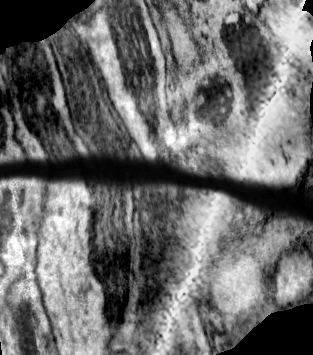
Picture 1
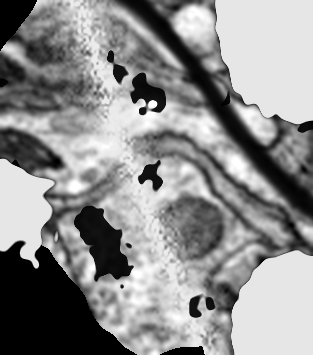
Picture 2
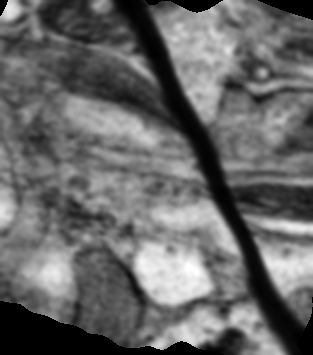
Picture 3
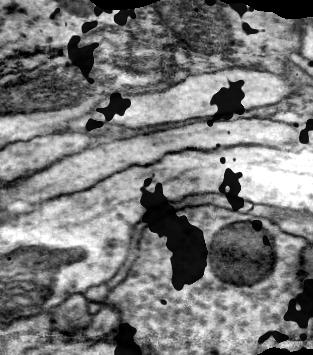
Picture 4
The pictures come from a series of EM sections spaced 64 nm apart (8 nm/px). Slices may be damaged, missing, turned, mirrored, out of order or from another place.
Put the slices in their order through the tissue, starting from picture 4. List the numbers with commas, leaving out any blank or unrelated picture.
4, 2, 3, 1

